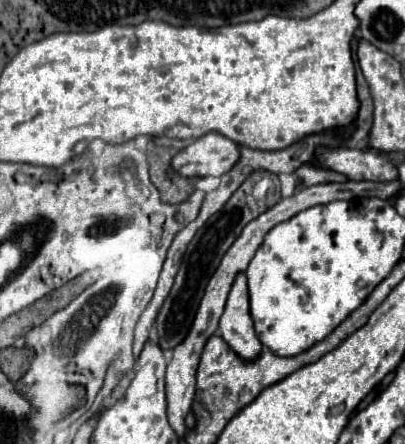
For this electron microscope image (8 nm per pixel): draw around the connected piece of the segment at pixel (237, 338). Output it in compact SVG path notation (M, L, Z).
M237 273L233 287L229 291L225 311L219 321L221 337L241 355L243 359L253 359L261 353L261 341L253 331L253 319L249 315L249 293L245 273Z

